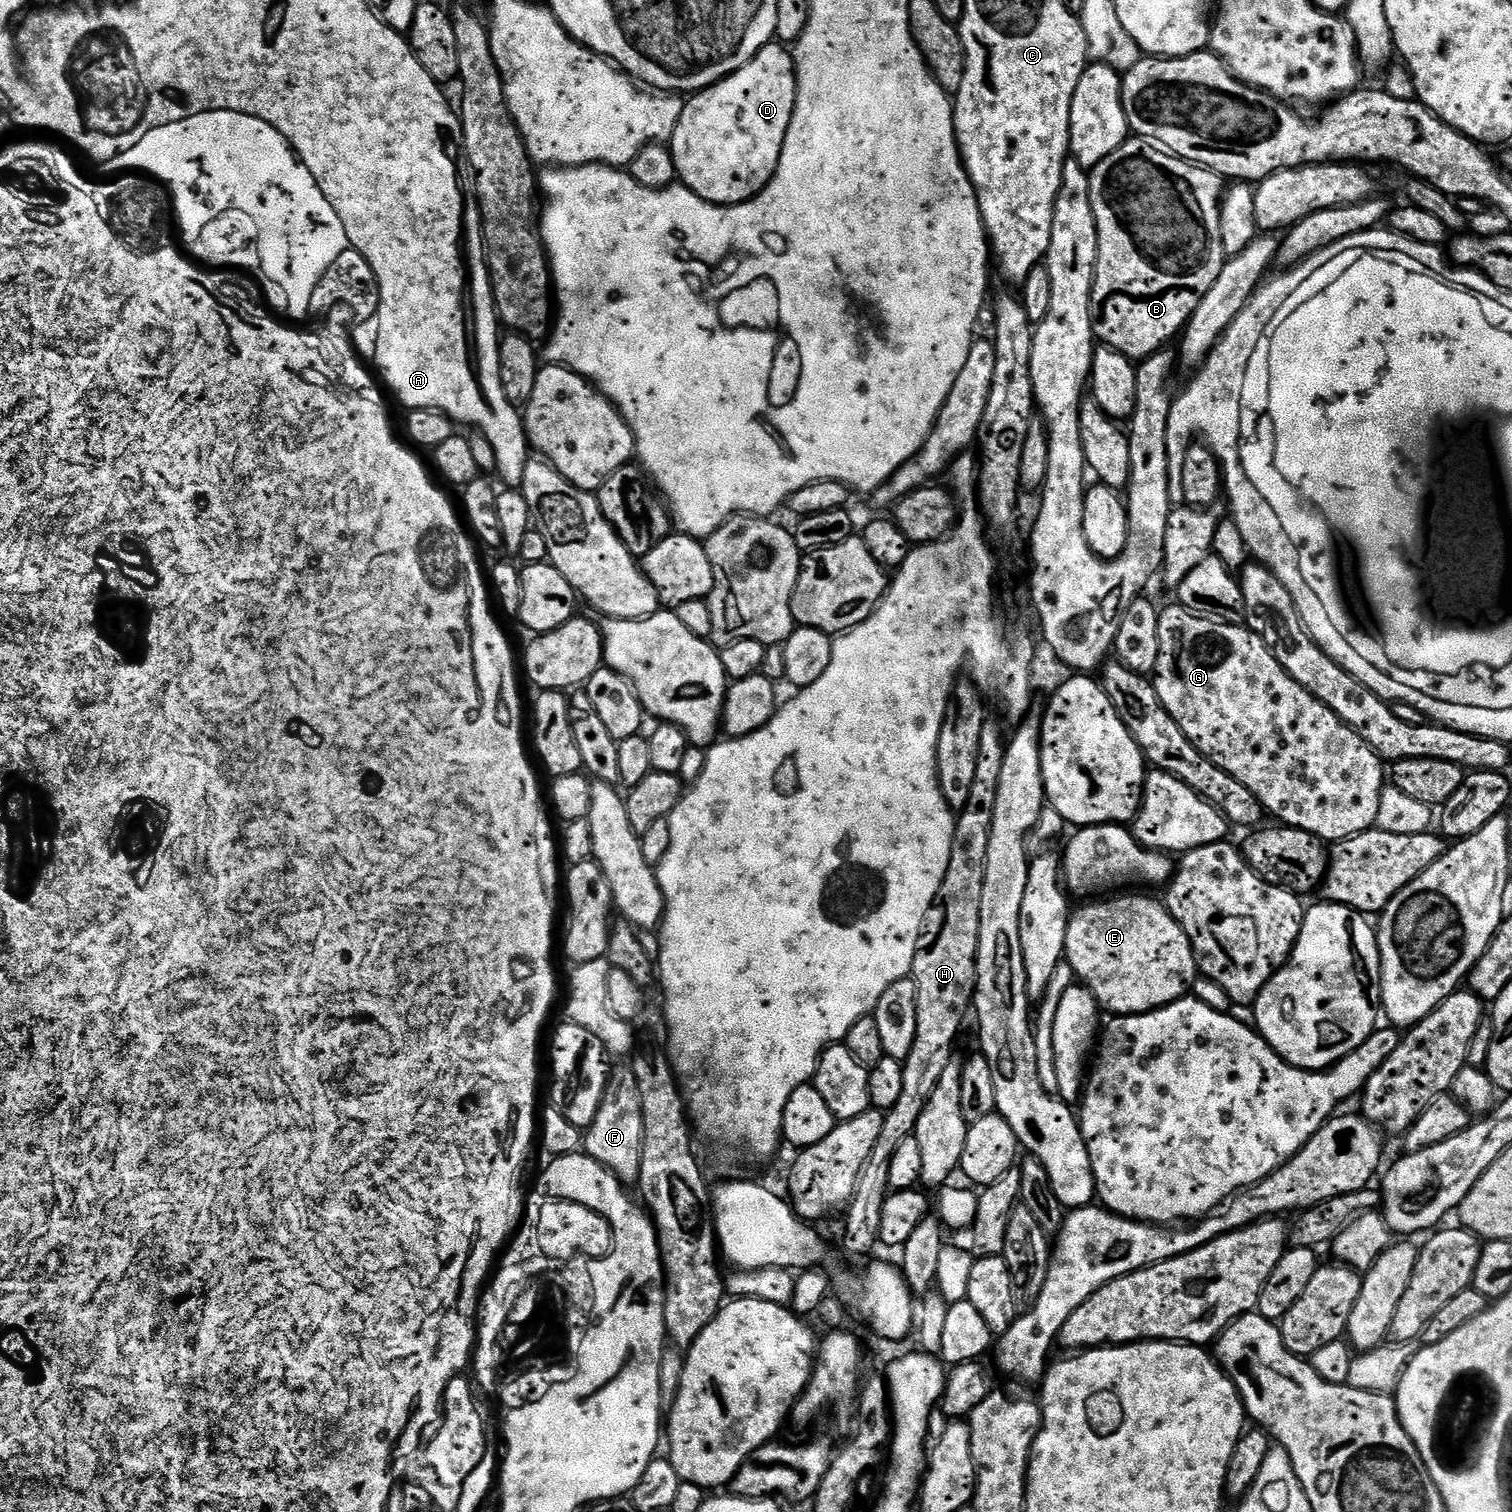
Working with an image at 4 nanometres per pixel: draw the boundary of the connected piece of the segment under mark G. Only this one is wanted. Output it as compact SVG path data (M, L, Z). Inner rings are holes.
M1179 603L1161 611L1158 622L1156 693L1162 706L1178 722L1182 734L1214 766L1226 770L1258 802L1273 821L1306 830L1325 842L1345 840L1376 828L1378 802L1386 787L1386 764L1330 706L1318 702L1310 690L1298 686L1274 658L1268 641L1243 623L1225 624L1181 608Z

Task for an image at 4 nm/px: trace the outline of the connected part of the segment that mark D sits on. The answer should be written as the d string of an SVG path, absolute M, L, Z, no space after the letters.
M780 42L758 50L753 60L725 80L689 95L670 141L679 183L707 204L741 204L752 200L776 172L795 105L796 61L793 53Z

